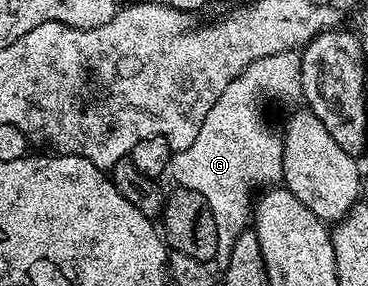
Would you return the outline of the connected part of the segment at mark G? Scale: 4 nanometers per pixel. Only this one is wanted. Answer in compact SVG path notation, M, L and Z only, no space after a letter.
M293 50L291 52L279 52L278 54L270 54L266 58L258 58L252 65L245 70L238 78L234 78L234 82L230 82L230 86L226 86L226 90L222 90L222 95L218 98L218 102L214 102L214 106L210 106L210 114L206 114L206 119L202 121L202 130L198 130L198 138L194 138L191 146L186 146L186 150L172 153L172 162L170 165L170 176L176 179L175 183L181 188L189 188L190 190L198 190L198 194L202 194L202 198L206 198L206 202L210 206L210 210L214 214L214 222L218 226L218 250L217 257L227 258L230 250L236 241L236 235L245 231L250 224L250 200L248 204L248 195L252 192L252 183L255 180L272 180L268 182L276 182L284 175L282 170L282 150L284 149L284 137L279 131L276 132L263 120L264 112L260 109L260 99L263 98L264 92L268 96L276 96L279 92L284 92L287 88L292 90L299 89L300 79L302 78L302 62L300 61L301 53Z

